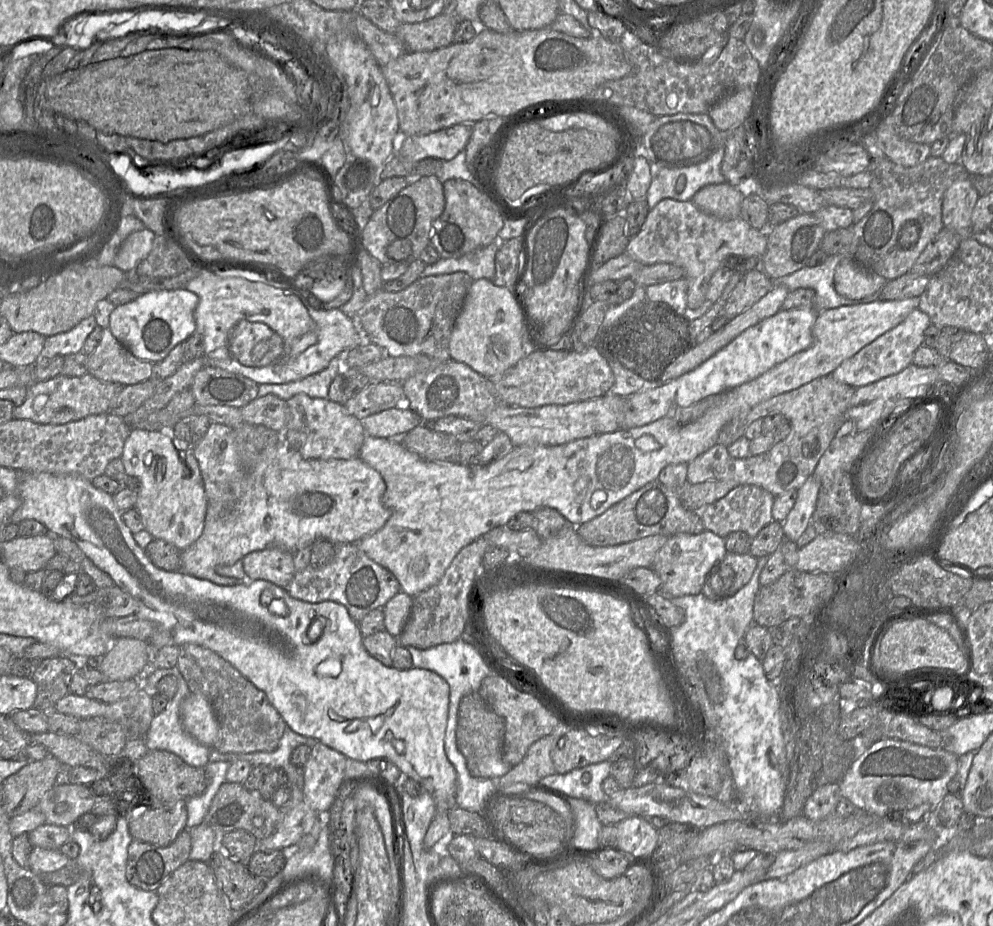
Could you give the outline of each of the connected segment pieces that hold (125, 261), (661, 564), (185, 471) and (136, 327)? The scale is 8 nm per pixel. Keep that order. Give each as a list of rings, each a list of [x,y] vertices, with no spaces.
[[[150,229],[135,231],[121,244],[114,259],[114,266],[124,272],[135,270],[136,266],[150,253],[154,232]]]
[[[708,530],[699,534],[682,533],[669,537],[655,555],[651,566],[661,579],[661,587],[657,592],[668,597],[700,593],[709,572],[726,554],[725,538]]]
[[[134,428],[125,441],[120,459],[126,475],[140,481],[135,509],[142,518],[144,529],[154,539],[162,539],[181,551],[202,534],[207,498],[192,449],[176,450],[172,438],[171,430],[161,433]]]
[[[187,289],[148,292],[131,302],[115,306],[110,315],[109,329],[136,358],[157,363],[196,331],[195,309],[198,303],[199,297]]]

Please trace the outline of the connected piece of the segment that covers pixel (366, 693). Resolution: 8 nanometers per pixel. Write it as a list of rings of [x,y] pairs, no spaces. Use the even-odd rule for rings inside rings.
[[[19,473],[18,495],[20,506],[11,515],[10,523],[37,520],[53,537],[72,540],[87,558],[111,576],[116,586],[137,600],[139,607],[135,615],[154,625],[152,635],[147,640],[149,666],[146,673],[157,670],[152,668],[153,662],[157,652],[164,646],[180,647],[192,643],[214,651],[266,694],[294,732],[314,738],[350,759],[361,762],[387,759],[399,768],[403,776],[417,781],[432,796],[436,807],[424,837],[424,845],[427,849],[440,849],[450,836],[448,813],[456,806],[457,787],[455,768],[444,749],[450,695],[445,679],[425,669],[412,667],[409,670],[396,670],[371,657],[362,644],[363,636],[358,623],[339,603],[303,602],[292,598],[285,588],[266,580],[222,586],[181,570],[170,572],[156,567],[123,523],[113,495],[95,488],[91,481],[81,476]],[[265,589],[270,589],[275,598],[286,604],[288,615],[276,615],[261,604],[261,594]]]

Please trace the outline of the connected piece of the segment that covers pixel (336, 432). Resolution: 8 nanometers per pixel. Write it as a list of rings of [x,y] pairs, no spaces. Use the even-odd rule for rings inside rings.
[[[299,393],[287,400],[290,410],[288,426],[303,429],[305,440],[298,451],[305,459],[353,459],[358,458],[366,433],[361,421],[346,411],[343,405],[328,398],[312,398]]]

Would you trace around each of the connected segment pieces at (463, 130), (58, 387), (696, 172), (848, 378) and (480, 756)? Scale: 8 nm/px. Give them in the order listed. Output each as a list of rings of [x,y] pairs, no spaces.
[[[456,124],[426,135],[406,136],[399,155],[411,161],[424,158],[450,160],[464,150],[472,126],[473,124]]]
[[[88,373],[81,377],[59,375],[29,385],[25,401],[12,411],[14,419],[38,424],[62,425],[94,414],[108,413],[113,407],[122,385],[96,379]]]
[[[720,146],[706,160],[687,167],[669,168],[650,163],[651,183],[645,197],[649,210],[663,199],[689,201],[707,185],[726,183],[721,170],[723,157],[724,146]]]
[[[919,308],[914,309],[896,327],[844,360],[831,376],[838,382],[860,388],[901,372],[912,363],[915,351],[924,344],[924,332],[930,324],[930,318],[926,313]]]
[[[479,692],[469,693],[461,699],[457,717],[457,745],[473,776],[499,779],[514,766],[503,759],[504,737],[504,720],[488,706]]]

